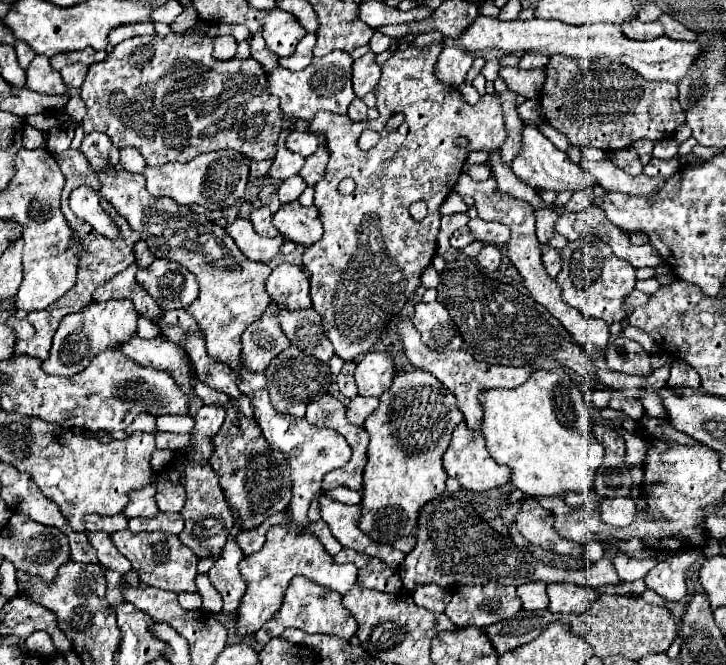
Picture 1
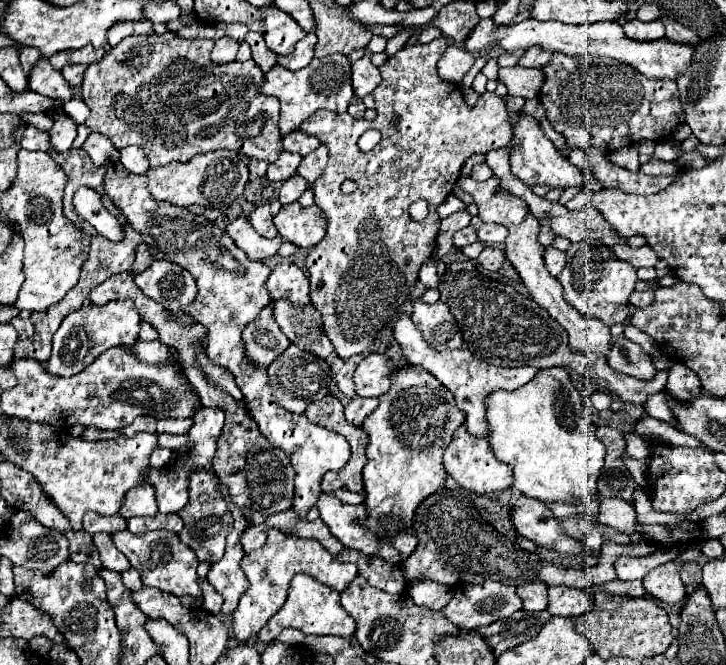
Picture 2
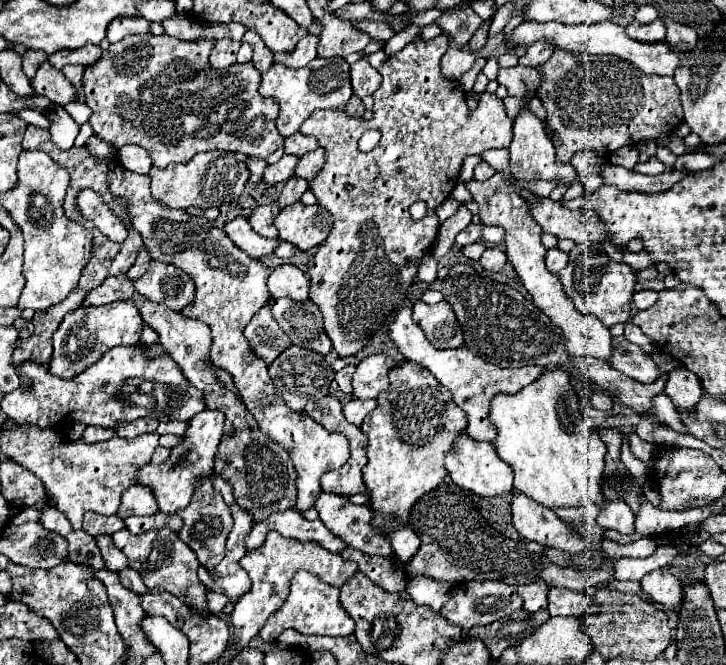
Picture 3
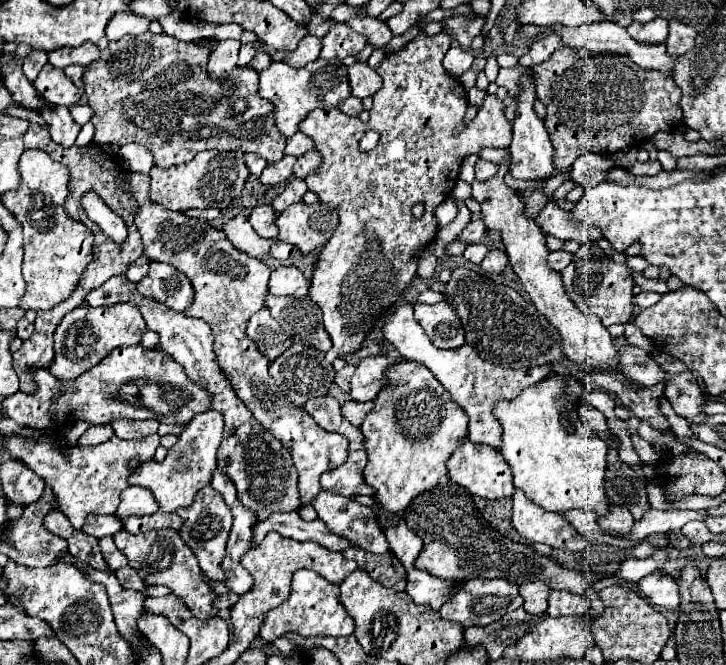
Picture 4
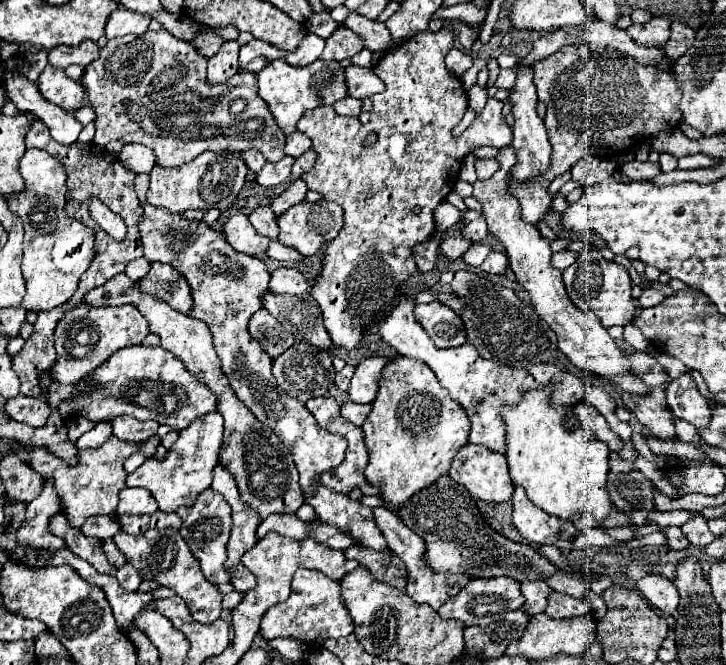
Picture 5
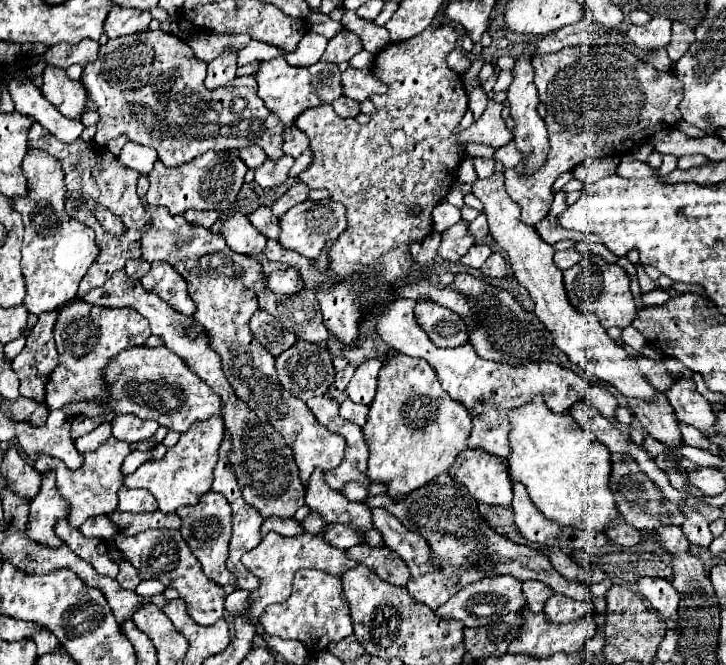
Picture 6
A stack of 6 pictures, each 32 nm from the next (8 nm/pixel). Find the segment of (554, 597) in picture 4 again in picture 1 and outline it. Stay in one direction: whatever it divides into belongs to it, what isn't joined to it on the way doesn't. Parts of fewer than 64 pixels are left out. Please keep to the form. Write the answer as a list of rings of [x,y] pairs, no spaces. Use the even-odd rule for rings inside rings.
[[[550,584],[548,610],[552,614],[582,614],[596,602],[596,596],[596,590],[578,588],[576,584]]]

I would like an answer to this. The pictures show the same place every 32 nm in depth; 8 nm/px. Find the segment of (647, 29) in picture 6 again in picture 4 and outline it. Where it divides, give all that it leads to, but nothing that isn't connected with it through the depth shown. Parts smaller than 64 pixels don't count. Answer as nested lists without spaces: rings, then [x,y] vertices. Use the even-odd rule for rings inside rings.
[[[654,18],[648,24],[632,22],[626,30],[634,40],[640,40],[640,44],[664,44],[668,38],[668,20]]]

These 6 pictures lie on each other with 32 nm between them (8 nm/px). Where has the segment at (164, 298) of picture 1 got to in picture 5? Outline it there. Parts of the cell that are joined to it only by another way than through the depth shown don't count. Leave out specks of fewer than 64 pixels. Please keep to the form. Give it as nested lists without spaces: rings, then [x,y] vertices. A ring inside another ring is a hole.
[[[152,262],[150,272],[140,280],[140,290],[158,296],[178,312],[190,314],[192,310],[192,296],[184,276],[180,276],[180,272],[168,264]]]

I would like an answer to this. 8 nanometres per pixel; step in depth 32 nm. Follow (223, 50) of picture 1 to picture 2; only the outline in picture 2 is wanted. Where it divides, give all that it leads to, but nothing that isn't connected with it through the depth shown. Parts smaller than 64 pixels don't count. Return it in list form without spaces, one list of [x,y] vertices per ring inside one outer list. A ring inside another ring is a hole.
[[[220,38],[216,40],[216,46],[212,50],[212,62],[222,66],[222,64],[228,64],[228,62],[234,62],[236,60],[236,52],[238,52],[238,42],[232,40],[232,38]]]

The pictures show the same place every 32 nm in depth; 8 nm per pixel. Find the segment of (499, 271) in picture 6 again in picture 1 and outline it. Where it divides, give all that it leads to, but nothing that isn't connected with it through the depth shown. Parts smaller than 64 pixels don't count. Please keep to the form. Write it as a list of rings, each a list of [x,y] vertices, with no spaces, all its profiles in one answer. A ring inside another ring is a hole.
[[[486,244],[486,246],[480,250],[480,254],[476,256],[476,260],[478,260],[486,270],[496,270],[496,268],[500,266],[500,262],[502,262],[502,252],[500,252],[500,248]]]

